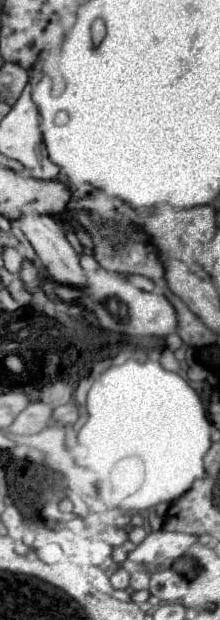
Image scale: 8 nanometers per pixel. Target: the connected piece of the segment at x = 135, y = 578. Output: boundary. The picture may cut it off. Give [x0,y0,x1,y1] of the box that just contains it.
[131,571,149,589]

